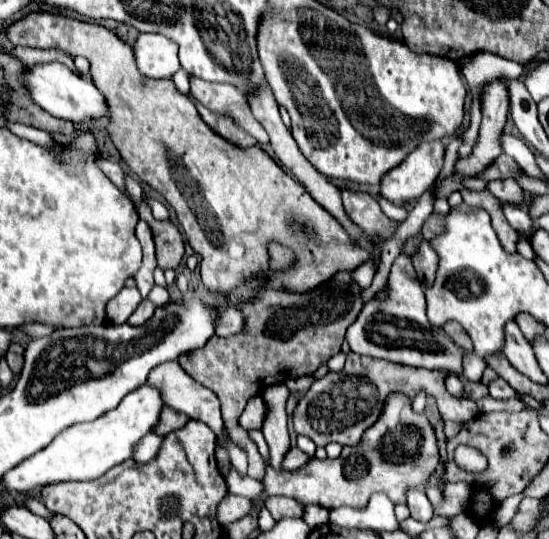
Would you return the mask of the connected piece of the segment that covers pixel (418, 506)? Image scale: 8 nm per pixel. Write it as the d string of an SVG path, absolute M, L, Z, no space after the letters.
M423 488L407 490L407 506L411 510L411 516L419 522L429 522L433 518L433 508L431 508L431 502L427 500Z

